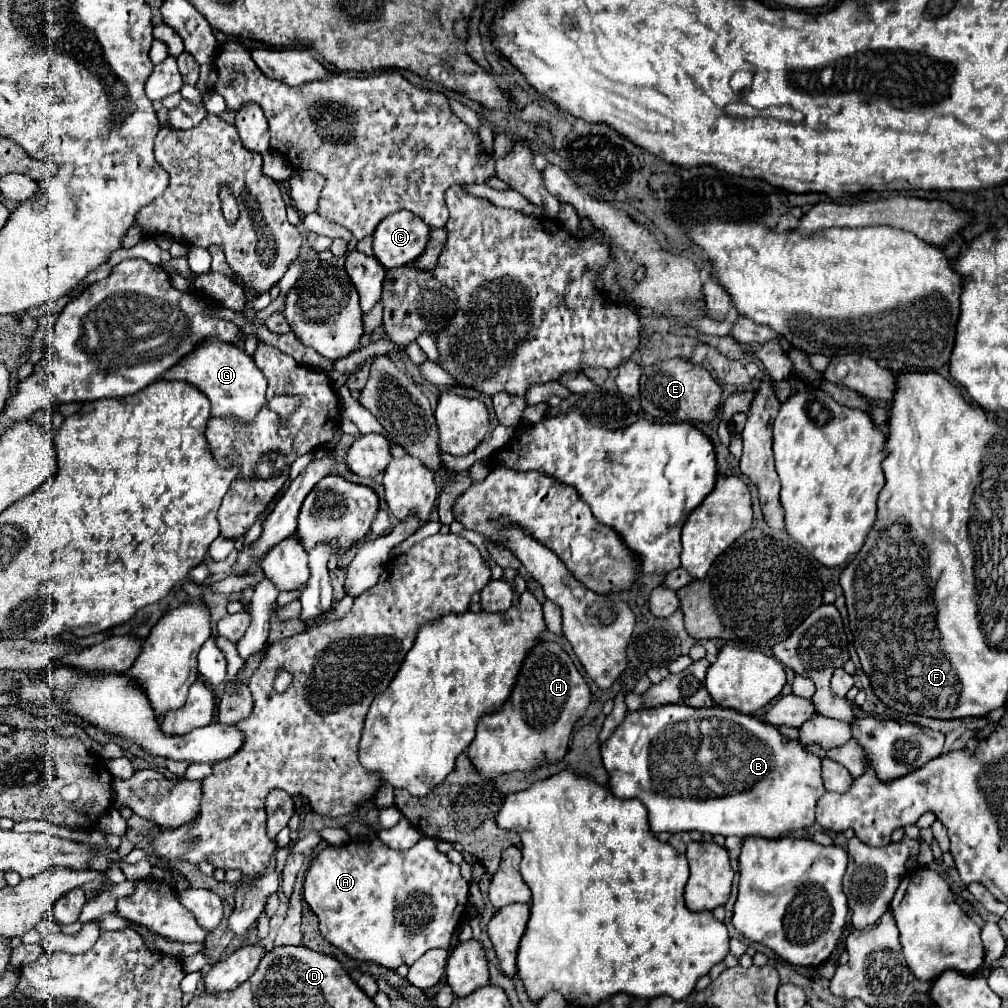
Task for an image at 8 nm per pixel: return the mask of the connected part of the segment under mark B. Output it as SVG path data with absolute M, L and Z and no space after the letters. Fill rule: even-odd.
M666 704L630 712L602 744L600 754L610 774L610 792L616 798L640 800L648 810L650 830L654 834L698 830L738 838L780 838L788 830L810 826L814 822L814 808L824 794L820 758L802 750L796 740L786 740L778 728L720 706L692 708Z

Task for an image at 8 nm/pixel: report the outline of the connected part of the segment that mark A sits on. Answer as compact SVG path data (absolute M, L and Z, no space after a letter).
M422 836L418 840L416 846L408 848L408 850L392 850L388 848L380 838L376 840L370 840L370 842L348 842L348 844L342 844L342 846L326 846L314 860L314 864L310 866L310 870L306 872L306 878L304 878L304 900L308 902L308 906L312 908L312 912L318 916L318 924L320 924L320 932L322 932L322 938L330 944L334 944L336 948L344 950L350 958L354 960L364 960L364 962L374 962L374 964L380 964L384 968L390 968L390 970L396 970L400 964L404 966L412 966L424 952L432 950L432 948L444 948L448 950L450 948L450 942L452 942L452 936L454 936L454 928L456 924L460 922L462 918L462 912L468 904L468 882L462 878L460 874L460 866L458 864L452 864L446 854L438 852L436 850L436 842L434 838L428 838L428 836Z

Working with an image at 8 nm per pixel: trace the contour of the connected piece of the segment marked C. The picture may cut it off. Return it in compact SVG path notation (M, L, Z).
M410 210L386 216L374 232L374 256L384 268L412 264L426 250L430 226Z

